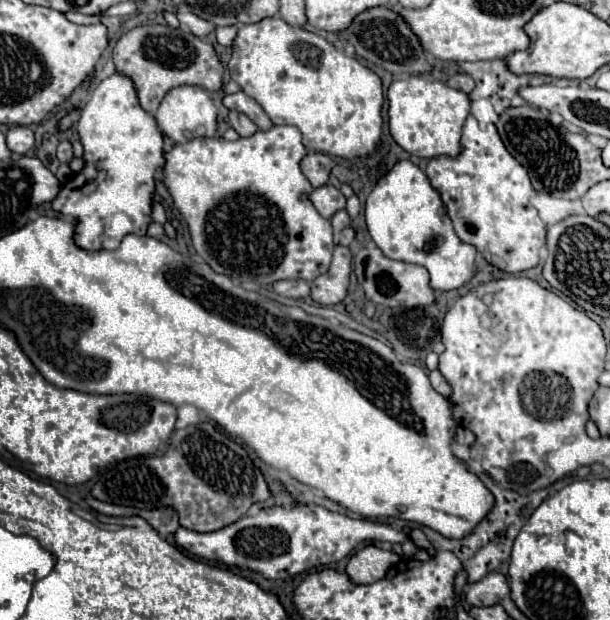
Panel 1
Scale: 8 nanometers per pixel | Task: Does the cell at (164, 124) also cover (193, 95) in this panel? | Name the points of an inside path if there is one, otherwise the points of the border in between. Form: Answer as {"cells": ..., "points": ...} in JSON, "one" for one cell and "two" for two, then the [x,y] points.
{"cells":"one","points":[[178,109]]}

